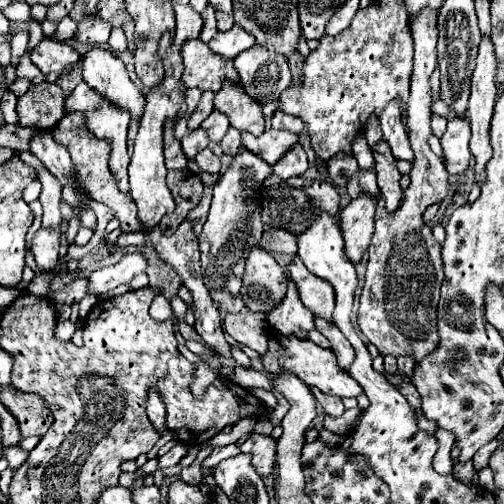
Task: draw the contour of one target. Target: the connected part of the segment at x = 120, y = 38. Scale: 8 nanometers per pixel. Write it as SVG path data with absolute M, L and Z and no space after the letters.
M121 28L112 29L109 46L111 46L111 50L117 50L117 52L127 50L127 38L125 38L125 32Z

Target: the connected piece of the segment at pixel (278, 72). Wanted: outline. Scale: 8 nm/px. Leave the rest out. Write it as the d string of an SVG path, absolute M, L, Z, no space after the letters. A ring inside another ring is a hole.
M255 44L255 48L249 48L247 52L241 52L235 58L235 68L241 76L241 88L261 104L269 102L269 100L279 100L281 92L287 90L291 84L291 72L287 66L287 58L279 56L277 52L267 50L263 46L257 46L257 44Z

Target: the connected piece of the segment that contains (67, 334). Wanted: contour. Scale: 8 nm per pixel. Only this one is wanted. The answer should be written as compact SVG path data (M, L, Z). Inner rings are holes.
M71 320L57 322L57 326L55 326L55 338L57 340L71 340L73 332L75 332L75 324Z

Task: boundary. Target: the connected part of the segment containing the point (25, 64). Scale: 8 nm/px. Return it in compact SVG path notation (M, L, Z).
M23 54L21 60L19 60L19 66L17 66L17 76L27 78L27 80L33 80L33 78L39 76L39 74L41 74L41 72L39 72L39 68L31 62L29 54Z

